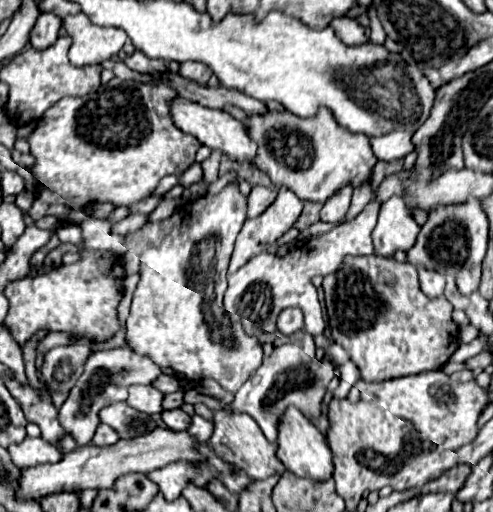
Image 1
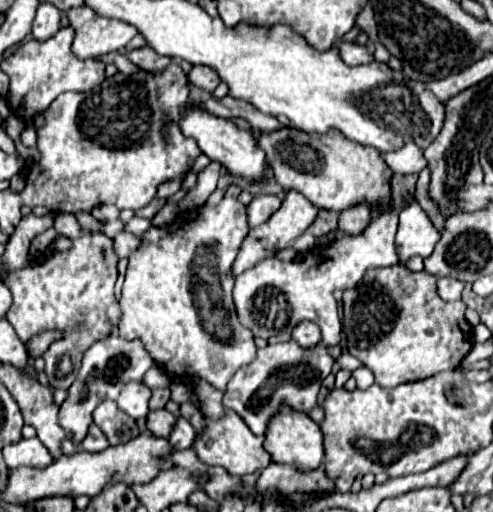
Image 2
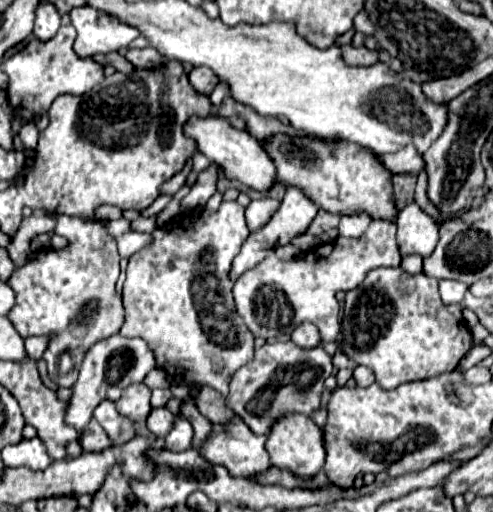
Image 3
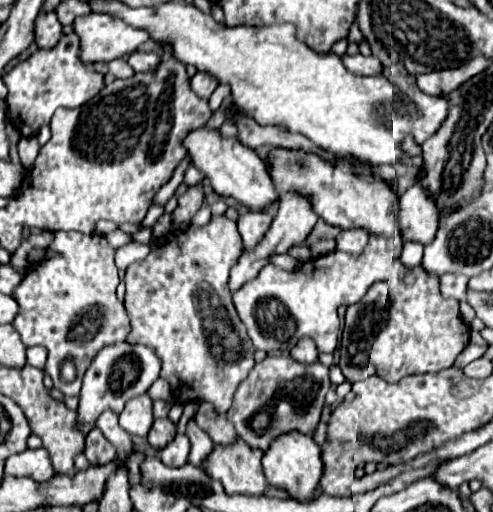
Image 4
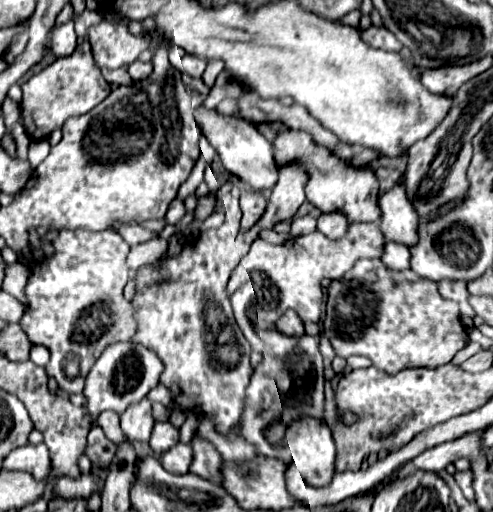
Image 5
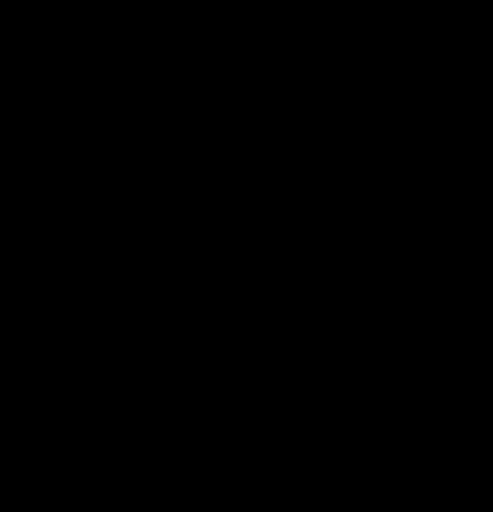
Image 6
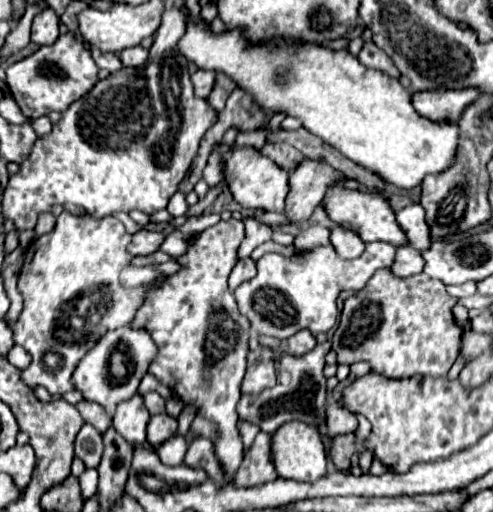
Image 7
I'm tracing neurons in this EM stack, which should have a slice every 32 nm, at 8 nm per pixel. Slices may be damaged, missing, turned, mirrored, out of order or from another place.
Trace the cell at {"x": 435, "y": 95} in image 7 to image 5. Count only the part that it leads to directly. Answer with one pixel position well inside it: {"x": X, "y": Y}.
{"x": 446, "y": 81}

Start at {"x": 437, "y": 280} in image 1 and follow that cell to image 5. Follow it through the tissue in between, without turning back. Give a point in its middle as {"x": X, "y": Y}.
{"x": 452, "y": 290}

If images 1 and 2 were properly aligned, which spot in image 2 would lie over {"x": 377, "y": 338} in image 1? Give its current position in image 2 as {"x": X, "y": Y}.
{"x": 394, "y": 345}

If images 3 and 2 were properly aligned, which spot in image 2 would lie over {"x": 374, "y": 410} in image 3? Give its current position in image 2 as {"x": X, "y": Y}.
{"x": 374, "y": 410}

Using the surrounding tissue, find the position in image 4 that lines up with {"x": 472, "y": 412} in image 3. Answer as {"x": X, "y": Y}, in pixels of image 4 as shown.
{"x": 474, "y": 404}

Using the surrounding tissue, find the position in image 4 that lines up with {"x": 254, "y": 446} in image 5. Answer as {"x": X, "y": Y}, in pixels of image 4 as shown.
{"x": 240, "y": 434}

